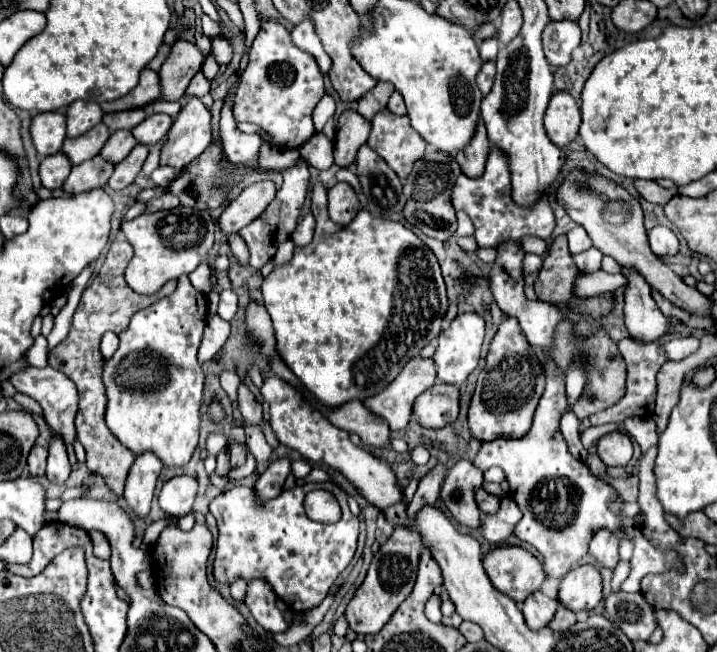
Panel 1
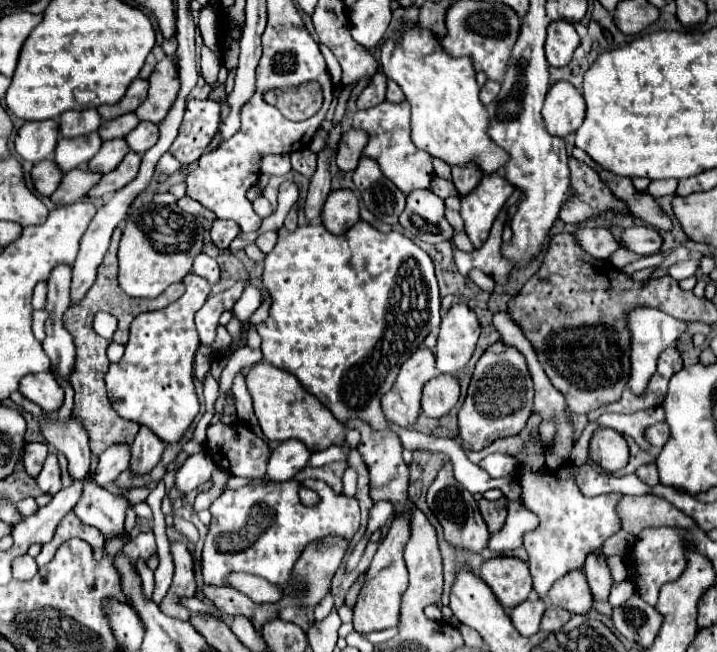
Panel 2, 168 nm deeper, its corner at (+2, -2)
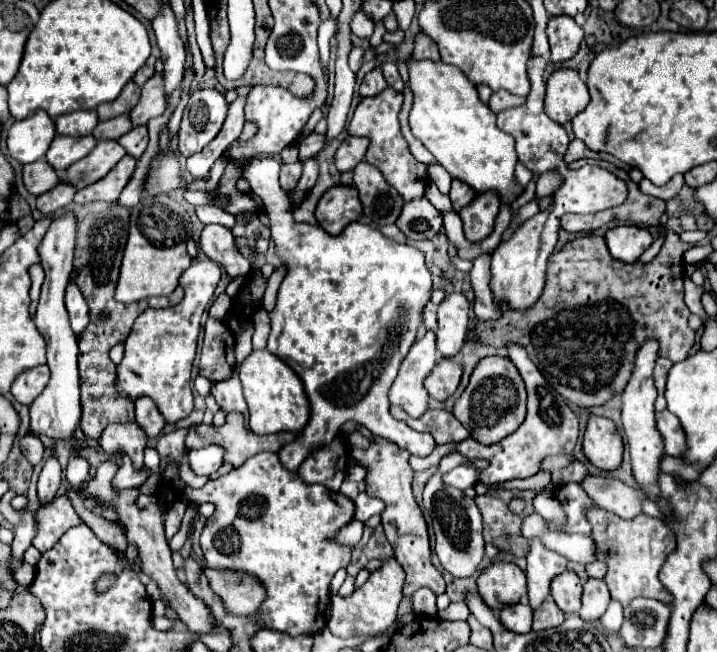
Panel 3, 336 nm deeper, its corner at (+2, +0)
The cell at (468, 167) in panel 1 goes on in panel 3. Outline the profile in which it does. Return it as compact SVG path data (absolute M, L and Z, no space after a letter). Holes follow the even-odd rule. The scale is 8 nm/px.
M453 180L449 198L451 198L451 202L453 202L455 212L459 212L463 206L467 206L467 204L475 198L475 194L477 194L477 192L475 192L473 188L469 188L469 184L465 184L465 182L461 182L461 180Z

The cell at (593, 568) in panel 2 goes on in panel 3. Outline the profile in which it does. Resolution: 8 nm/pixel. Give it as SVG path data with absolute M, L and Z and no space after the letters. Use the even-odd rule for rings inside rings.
M587 578L585 586L583 586L583 606L579 610L579 616L583 620L597 620L603 616L603 612L607 610L611 596L609 596L609 588L603 580L597 578Z

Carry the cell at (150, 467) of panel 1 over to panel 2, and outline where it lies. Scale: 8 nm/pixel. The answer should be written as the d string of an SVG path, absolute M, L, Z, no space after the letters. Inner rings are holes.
M141 426L137 432L137 438L131 444L131 474L145 476L161 458L163 454L163 442L157 438L147 426Z

